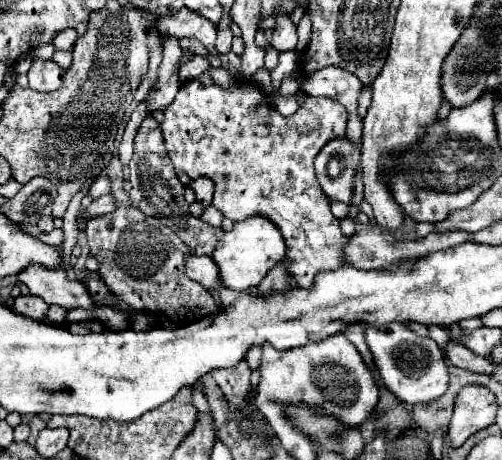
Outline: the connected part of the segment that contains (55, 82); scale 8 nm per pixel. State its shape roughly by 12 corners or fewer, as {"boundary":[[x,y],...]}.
{"boundary":[[34,59],[30,89],[56,91],[64,69],[52,59]]}

